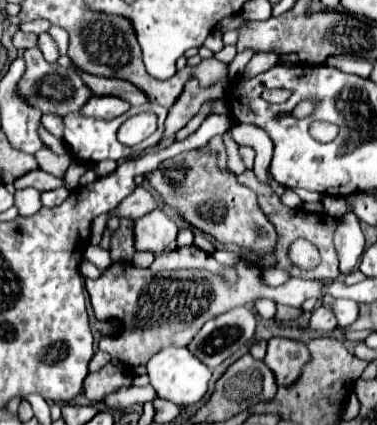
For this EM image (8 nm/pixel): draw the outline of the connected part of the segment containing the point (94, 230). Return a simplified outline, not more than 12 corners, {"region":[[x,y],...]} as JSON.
{"region":[[103,214],[91,222],[89,244],[99,246],[101,230],[111,214]]}

